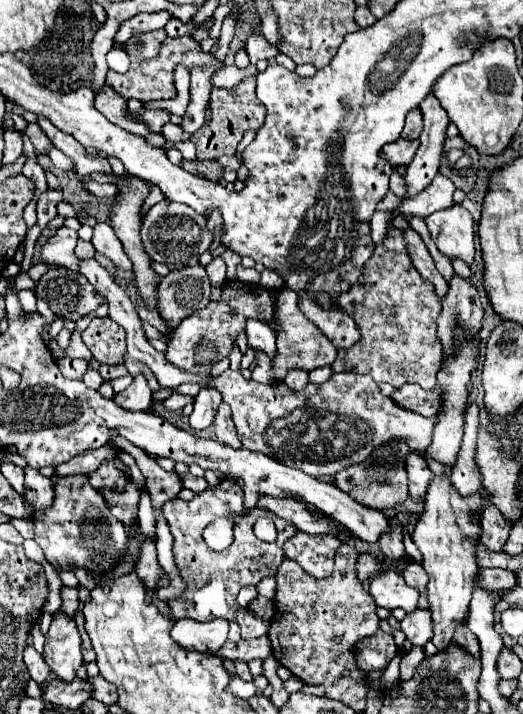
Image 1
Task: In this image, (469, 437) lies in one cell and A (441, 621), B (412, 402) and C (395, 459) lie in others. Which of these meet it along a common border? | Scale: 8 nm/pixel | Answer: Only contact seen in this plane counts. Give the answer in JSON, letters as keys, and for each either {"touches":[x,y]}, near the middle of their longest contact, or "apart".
{"A":{"touches":[466,495]},"B":"apart","C":"apart"}

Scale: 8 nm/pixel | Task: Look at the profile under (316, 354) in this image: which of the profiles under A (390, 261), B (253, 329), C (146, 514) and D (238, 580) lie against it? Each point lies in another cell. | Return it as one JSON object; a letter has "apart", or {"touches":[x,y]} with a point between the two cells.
{"A":{"touches":[336,357]},"B":{"touches":[276,348]},"C":"apart","D":"apart"}

